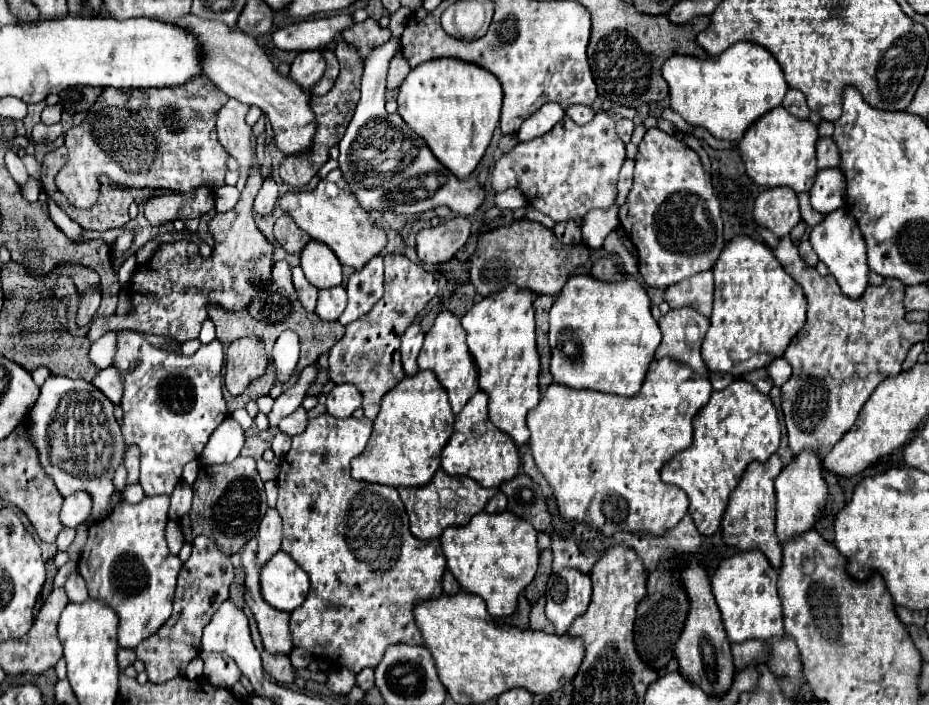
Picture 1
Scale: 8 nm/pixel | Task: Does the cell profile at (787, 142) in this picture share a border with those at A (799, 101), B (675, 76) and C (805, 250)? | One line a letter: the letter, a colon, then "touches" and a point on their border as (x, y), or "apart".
A: touches (792, 114)
B: touches (756, 120)
C: apart

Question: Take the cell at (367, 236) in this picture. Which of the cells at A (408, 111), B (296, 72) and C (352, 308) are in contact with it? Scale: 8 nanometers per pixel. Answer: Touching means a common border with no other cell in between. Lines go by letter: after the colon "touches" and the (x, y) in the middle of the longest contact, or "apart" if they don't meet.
A: apart
B: apart
C: touches (368, 260)

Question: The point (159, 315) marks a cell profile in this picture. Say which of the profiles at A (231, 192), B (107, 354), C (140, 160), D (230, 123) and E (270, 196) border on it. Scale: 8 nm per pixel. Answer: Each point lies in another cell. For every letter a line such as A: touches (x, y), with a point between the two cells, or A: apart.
A: touches (234, 205)
B: touches (105, 333)
C: apart
D: touches (248, 173)
E: touches (256, 194)

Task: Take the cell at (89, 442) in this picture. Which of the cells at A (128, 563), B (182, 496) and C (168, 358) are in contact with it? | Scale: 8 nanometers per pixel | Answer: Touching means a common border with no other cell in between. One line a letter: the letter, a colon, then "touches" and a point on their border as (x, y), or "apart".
A: touches (103, 516)
B: apart
C: touches (122, 434)

